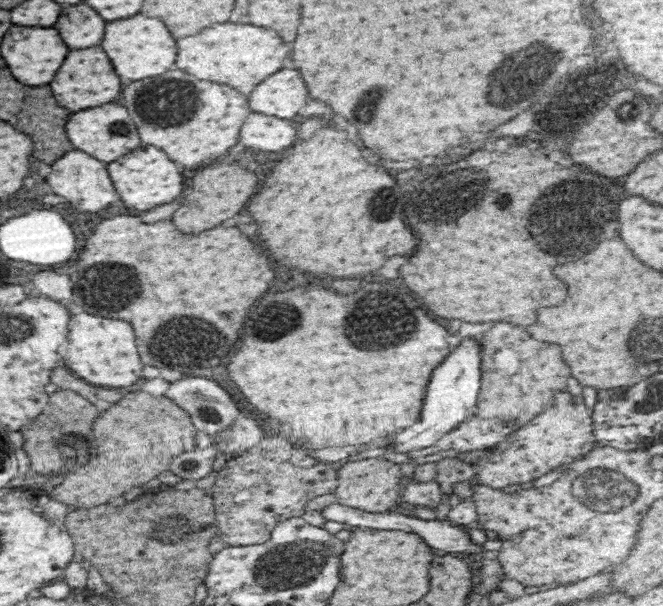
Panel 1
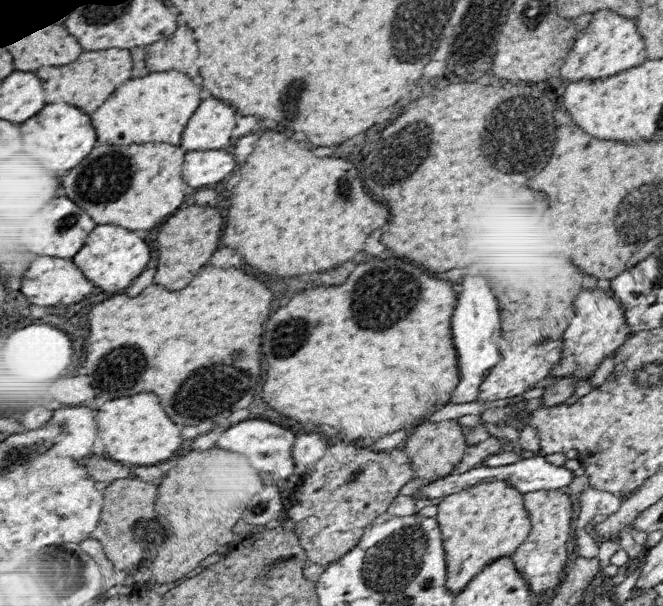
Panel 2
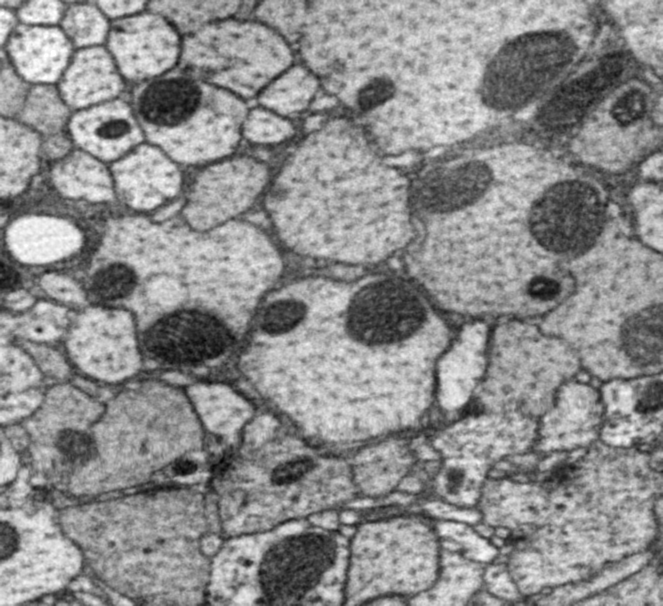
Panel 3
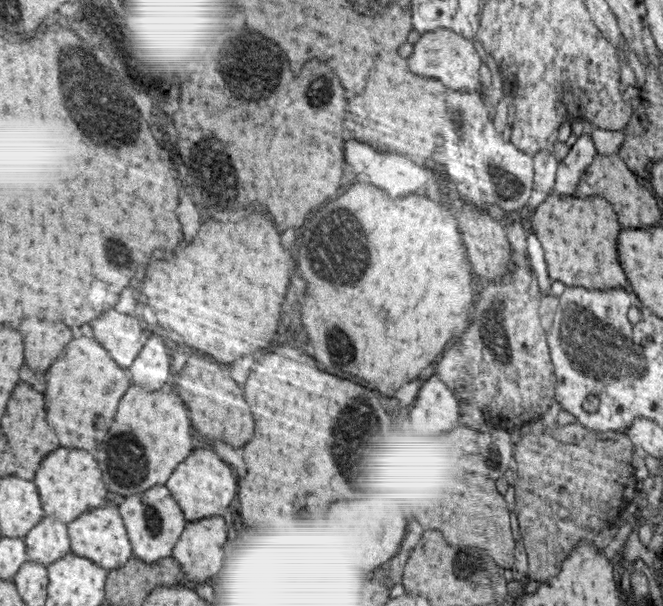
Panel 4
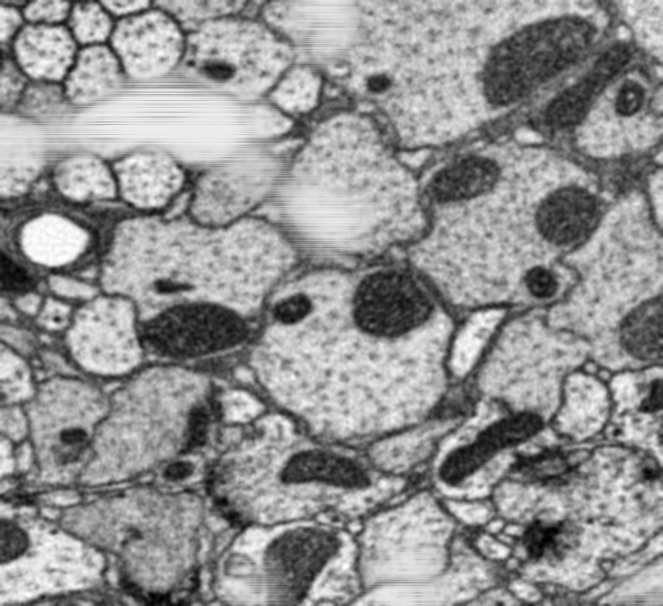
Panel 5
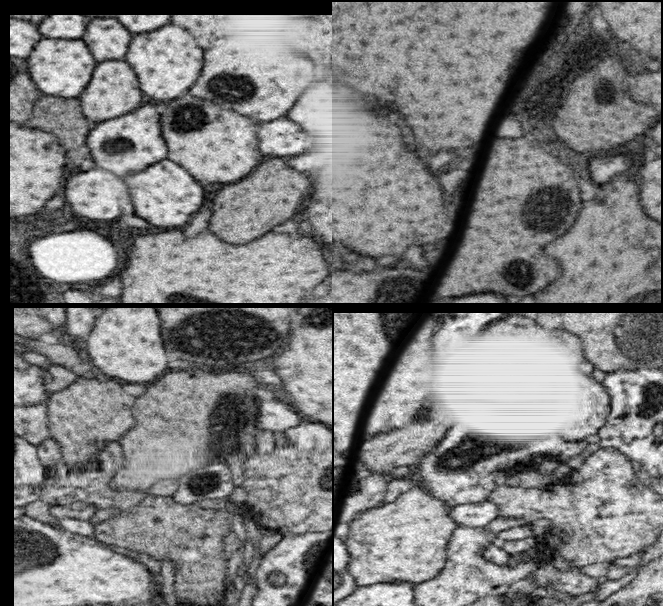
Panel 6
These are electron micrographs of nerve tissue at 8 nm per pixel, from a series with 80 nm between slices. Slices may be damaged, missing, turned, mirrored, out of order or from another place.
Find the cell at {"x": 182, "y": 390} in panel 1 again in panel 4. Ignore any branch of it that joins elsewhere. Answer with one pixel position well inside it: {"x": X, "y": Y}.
{"x": 437, "y": 410}

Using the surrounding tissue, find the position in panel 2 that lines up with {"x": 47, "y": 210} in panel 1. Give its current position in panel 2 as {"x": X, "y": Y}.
{"x": 33, "y": 324}

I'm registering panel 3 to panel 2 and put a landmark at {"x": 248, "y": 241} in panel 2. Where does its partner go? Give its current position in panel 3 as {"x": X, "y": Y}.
{"x": 277, "y": 214}

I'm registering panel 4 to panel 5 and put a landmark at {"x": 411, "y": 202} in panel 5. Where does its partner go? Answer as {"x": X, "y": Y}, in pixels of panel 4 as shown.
{"x": 232, "y": 221}

